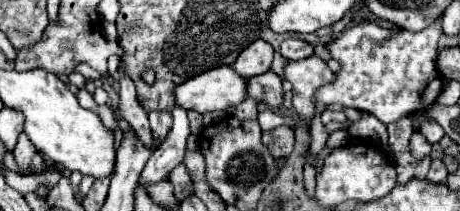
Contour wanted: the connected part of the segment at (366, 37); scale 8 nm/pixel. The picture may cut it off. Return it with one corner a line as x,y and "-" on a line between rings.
361,21
343,29
327,43
327,49
341,69
333,83
317,89
315,105
341,105
373,113
385,125
395,123
405,115
427,111
443,93
443,77
437,69
437,39
441,37
439,23
423,31
385,29
375,21

